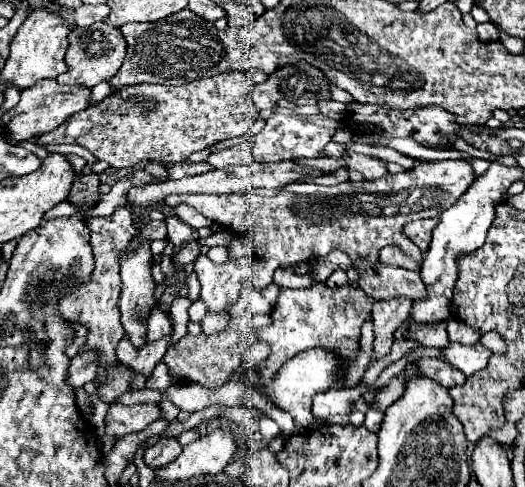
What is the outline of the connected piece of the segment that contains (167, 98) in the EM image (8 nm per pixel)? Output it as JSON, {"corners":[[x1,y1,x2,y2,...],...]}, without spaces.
{"corners":[[225,72,183,86,133,84,77,112,55,128,55,132,39,136,39,142,79,144,113,168,133,168,139,162,179,164,185,162,191,152,249,132,259,114,249,100,251,88,253,82,247,72]]}

